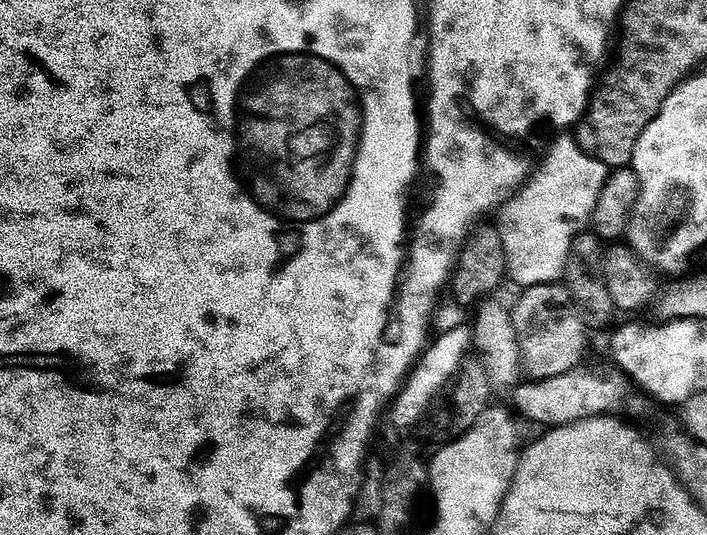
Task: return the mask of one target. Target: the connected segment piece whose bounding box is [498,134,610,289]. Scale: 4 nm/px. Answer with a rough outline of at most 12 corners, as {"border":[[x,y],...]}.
{"border":[[560,134],[498,227],[511,283],[559,283],[609,169]]}

